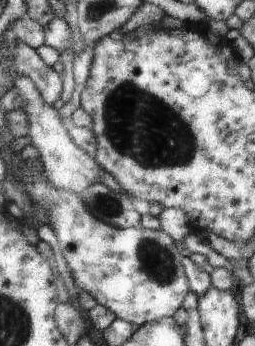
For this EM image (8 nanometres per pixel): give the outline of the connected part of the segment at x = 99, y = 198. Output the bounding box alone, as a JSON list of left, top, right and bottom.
[79,182,141,227]

